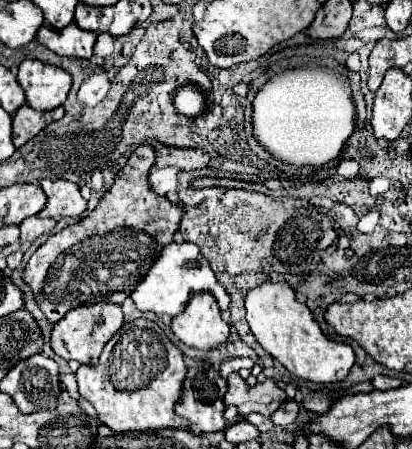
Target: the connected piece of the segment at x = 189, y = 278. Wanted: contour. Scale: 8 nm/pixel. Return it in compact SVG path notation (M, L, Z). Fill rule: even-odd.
M169 243L169 247L161 249L161 255L157 257L157 263L153 263L153 267L149 267L149 271L145 273L145 279L133 289L131 299L135 301L137 309L141 311L151 311L157 315L179 315L187 301L199 293L199 291L209 291L215 295L219 309L225 311L229 307L231 297L227 295L227 291L223 289L223 285L217 281L215 273L211 271L207 259L201 255L199 247L195 243Z

